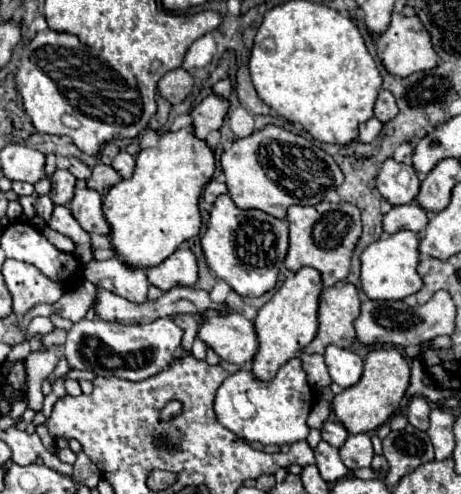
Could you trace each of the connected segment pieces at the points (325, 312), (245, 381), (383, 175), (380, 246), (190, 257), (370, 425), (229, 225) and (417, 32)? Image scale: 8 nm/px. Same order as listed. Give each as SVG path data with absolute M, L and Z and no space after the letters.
M355 285L323 289L319 303L319 331L317 337L303 349L307 355L323 355L327 345L351 347L355 343L355 317L359 317L361 301Z
M295 357L285 363L271 381L255 381L255 375L249 369L241 369L235 375L229 375L217 389L215 415L221 425L245 441L259 441L263 445L291 445L307 439L311 431L307 417L313 403L315 393L307 381L301 359Z
M387 159L377 175L377 191L393 205L411 203L421 189L421 179L413 165Z
M399 231L371 243L361 255L361 289L369 299L395 301L417 293L423 279L417 273L419 265L419 235L415 231Z
M179 247L163 263L149 267L147 277L161 291L169 291L175 285L195 285L199 279L199 263L191 249Z
M381 347L369 351L365 359L365 369L353 387L347 387L343 393L335 395L333 411L337 419L345 425L349 433L371 433L379 429L387 419L391 419L397 411L397 405L411 383L411 367L407 359L395 347Z
M219 195L201 245L211 271L229 283L237 295L261 297L277 285L279 269L289 249L289 225L287 219L271 217L259 209L243 211L231 201L229 195Z
M393 13L391 25L385 33L377 37L377 55L385 69L395 77L409 77L417 71L427 71L437 65L437 53L431 45L431 35L427 33L425 25L419 21L419 17L405 15L405 13Z

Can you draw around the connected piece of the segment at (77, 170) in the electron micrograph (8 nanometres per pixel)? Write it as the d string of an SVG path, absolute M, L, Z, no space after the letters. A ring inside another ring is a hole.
M69 157L69 163L71 163L69 171L71 171L77 179L89 179L89 177L91 177L91 169L89 169L83 161L79 161L79 159L75 159L75 157Z

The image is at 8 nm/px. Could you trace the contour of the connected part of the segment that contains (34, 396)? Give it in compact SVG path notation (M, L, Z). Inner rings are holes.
M49 347L45 353L31 353L25 359L25 371L27 371L27 407L33 411L41 411L43 407L43 391L41 383L51 375L55 369L59 357L55 355L55 347Z

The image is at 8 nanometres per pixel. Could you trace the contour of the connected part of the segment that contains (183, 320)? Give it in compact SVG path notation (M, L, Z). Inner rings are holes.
M175 315L175 319L173 319L183 331L185 331L185 335L183 335L183 343L181 343L181 347L183 349L191 349L191 345L193 345L193 339L197 337L197 321L195 321L195 317L193 315Z

